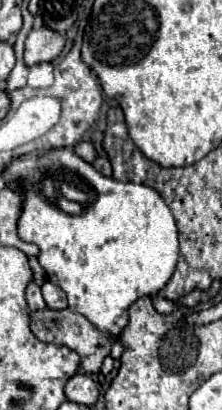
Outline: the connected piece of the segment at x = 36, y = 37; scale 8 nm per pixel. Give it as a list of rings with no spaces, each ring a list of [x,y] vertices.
[[[46,26],[32,30],[26,38],[26,50],[24,50],[24,62],[28,66],[40,64],[40,62],[52,62],[60,56],[64,48],[64,36],[56,30],[50,30]]]

